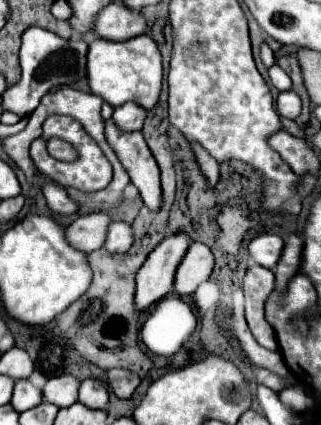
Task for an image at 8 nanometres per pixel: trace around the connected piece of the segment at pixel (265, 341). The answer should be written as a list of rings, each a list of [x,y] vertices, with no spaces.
[[[255,265],[247,271],[243,279],[243,291],[245,291],[245,317],[253,333],[253,339],[261,347],[277,351],[275,331],[265,319],[265,303],[273,293],[273,283],[275,283],[273,271]]]

